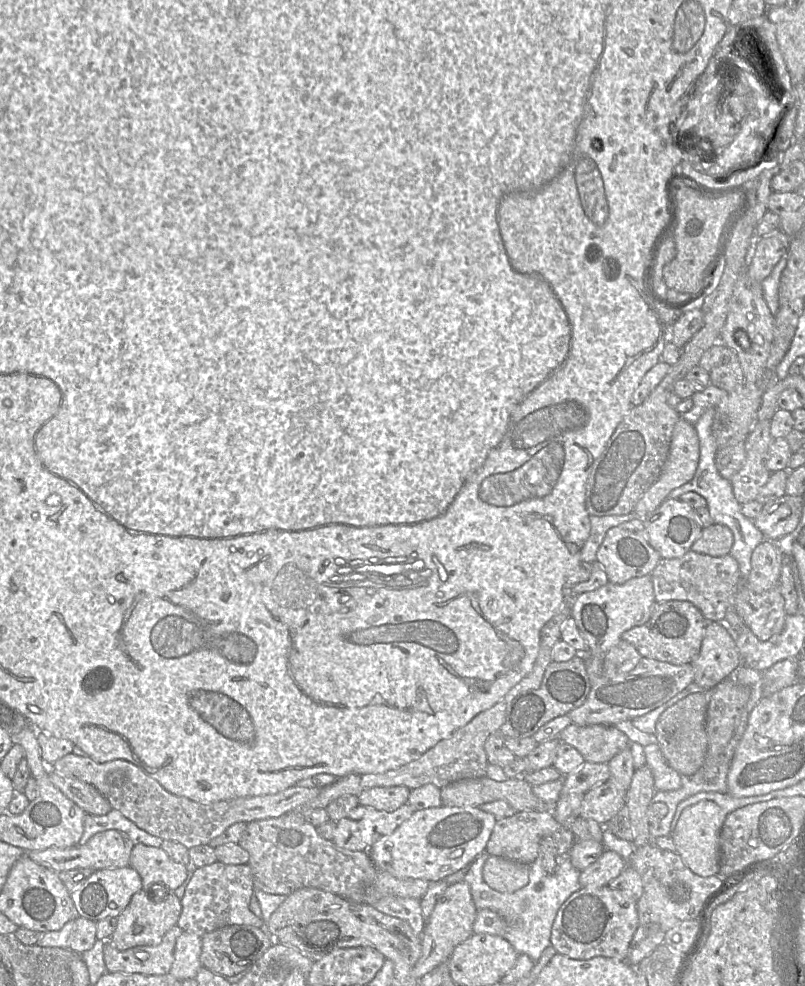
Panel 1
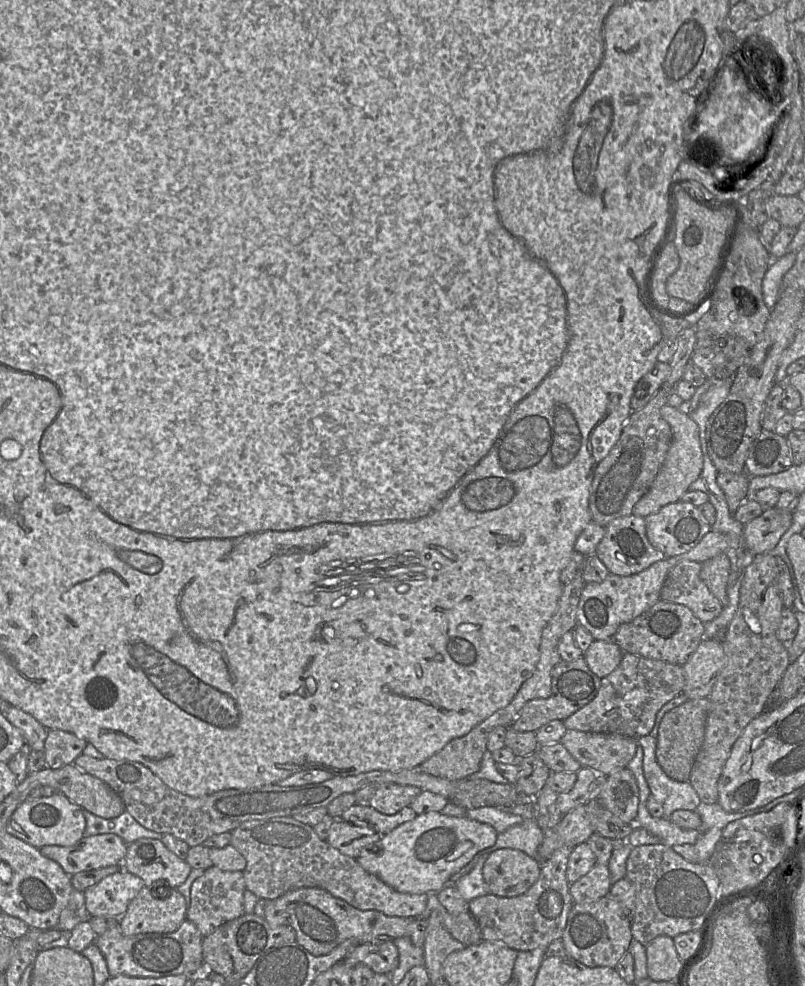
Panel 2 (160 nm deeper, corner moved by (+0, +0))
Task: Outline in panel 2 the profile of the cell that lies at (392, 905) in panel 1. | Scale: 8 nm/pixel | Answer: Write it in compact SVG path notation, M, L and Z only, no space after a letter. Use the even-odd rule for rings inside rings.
M292 816L248 820L231 833L230 845L246 860L243 871L246 889L258 899L274 900L300 888L320 888L361 911L375 910L390 917L420 917L429 894L398 892L375 875L366 872L352 857L343 855L321 840L313 827Z

